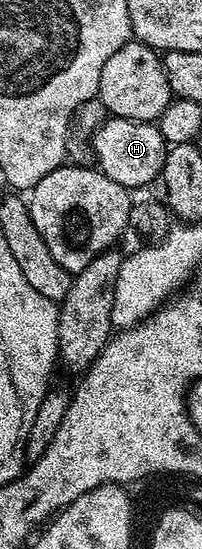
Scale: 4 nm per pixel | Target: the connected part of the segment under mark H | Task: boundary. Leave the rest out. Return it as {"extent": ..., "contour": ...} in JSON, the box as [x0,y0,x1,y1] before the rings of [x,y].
{"extent":[89,118,168,190],"contour":[[[108,118],[89,141],[93,160],[100,172],[128,190],[146,189],[153,178],[161,175],[167,157],[168,143],[159,132],[159,125],[146,120],[121,120]]]}

